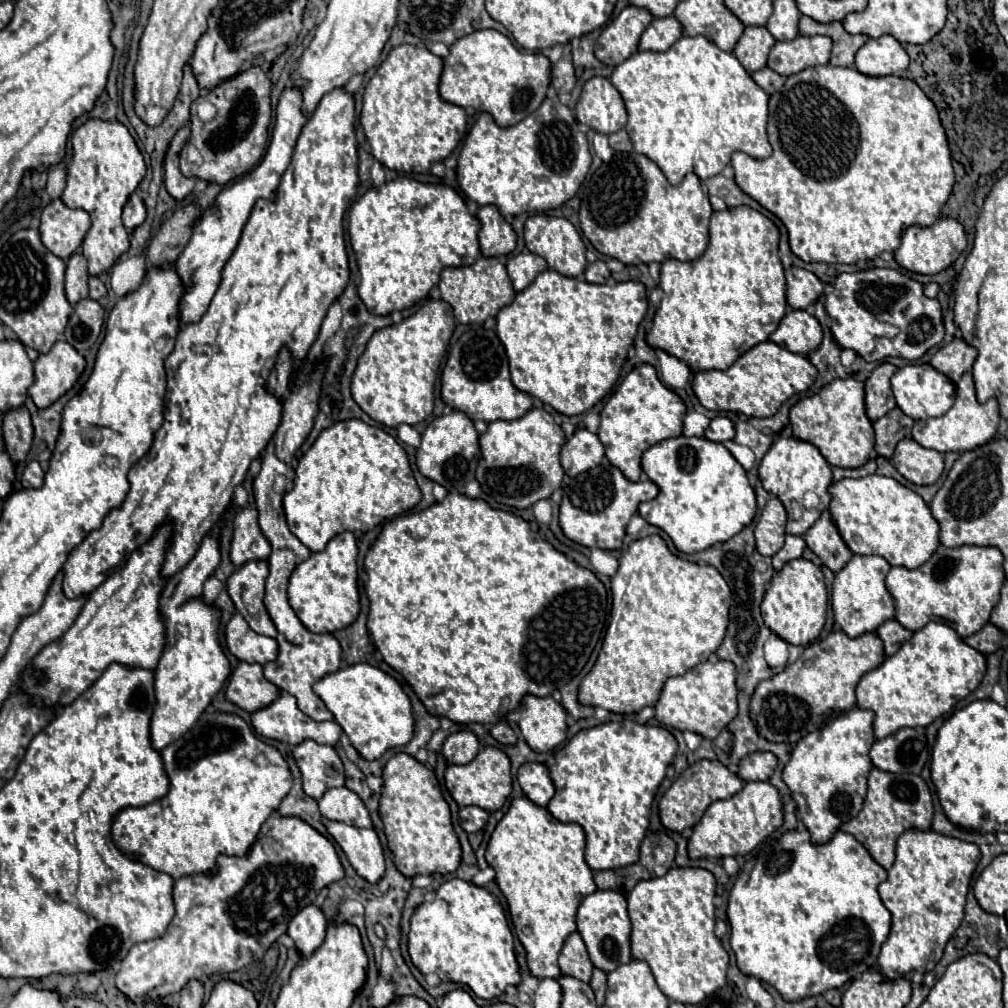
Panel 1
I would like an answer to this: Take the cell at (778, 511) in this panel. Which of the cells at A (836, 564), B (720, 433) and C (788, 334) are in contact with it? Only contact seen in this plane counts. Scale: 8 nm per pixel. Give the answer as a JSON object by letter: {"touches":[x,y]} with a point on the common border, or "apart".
{"A":"apart","B":"apart","C":"apart"}

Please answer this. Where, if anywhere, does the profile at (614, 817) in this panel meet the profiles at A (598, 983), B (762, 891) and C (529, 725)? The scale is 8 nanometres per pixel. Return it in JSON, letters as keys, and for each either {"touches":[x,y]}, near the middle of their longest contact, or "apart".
{"A":"apart","B":"apart","C":{"touches":[561,745]}}

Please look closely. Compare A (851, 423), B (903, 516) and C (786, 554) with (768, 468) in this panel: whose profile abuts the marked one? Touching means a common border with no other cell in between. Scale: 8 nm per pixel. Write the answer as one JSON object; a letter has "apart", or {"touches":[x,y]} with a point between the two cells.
{"A":{"touches":[815,446]},"B":{"touches":[829,494]},"C":{"touches":[794,534]}}

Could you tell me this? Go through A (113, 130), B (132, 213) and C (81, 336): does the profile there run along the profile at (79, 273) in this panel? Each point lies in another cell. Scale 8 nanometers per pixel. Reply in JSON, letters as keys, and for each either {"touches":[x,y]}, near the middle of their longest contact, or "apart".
{"A":{"touches":[86,261]},"B":"apart","C":{"touches":[80,300]}}

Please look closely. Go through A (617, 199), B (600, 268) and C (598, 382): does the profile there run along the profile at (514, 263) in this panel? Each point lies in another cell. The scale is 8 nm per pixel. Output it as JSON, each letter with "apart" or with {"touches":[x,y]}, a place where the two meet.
{"A":"apart","B":"apart","C":{"touches":[532,280]}}

